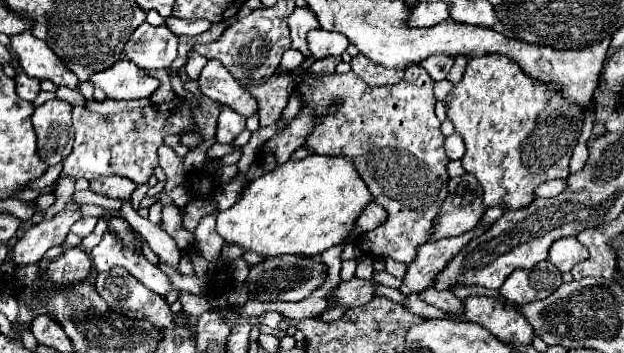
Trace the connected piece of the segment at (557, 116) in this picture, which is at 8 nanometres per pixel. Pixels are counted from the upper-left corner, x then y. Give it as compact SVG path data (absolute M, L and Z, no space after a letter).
M483 55L473 57L459 83L453 85L451 93L445 97L447 117L455 125L455 131L465 141L465 157L463 167L465 171L473 173L485 195L485 207L505 205L507 209L521 209L533 201L533 191L545 181L553 179L567 179L569 175L569 159L579 141L583 129L583 111L577 109L575 103L565 99L561 93L553 93L547 83L537 79L529 79L521 71L513 59L505 59L505 55Z

